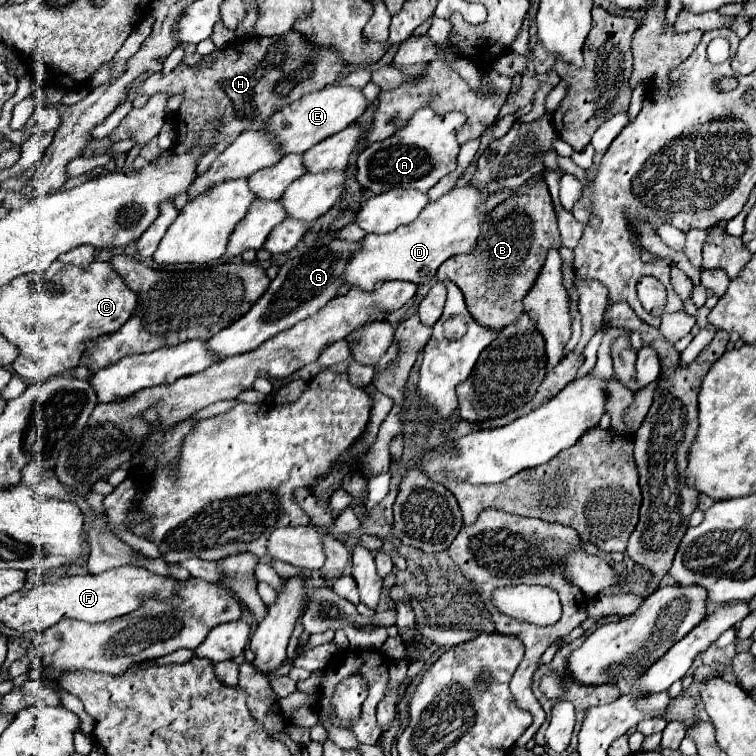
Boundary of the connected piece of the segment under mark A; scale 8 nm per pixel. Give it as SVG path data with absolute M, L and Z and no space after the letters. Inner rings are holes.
M422 108L408 120L402 130L398 130L384 142L370 144L368 150L360 152L356 180L372 194L382 194L392 188L416 188L420 192L428 192L440 178L456 170L460 152L456 132L464 122L464 114L436 114L432 108Z

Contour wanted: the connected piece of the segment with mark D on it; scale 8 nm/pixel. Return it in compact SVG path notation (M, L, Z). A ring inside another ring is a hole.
M472 184L456 186L436 202L430 202L416 222L396 228L390 234L366 234L362 238L362 250L348 262L348 286L360 286L372 290L376 282L384 280L408 280L414 284L430 282L442 262L458 254L470 254L476 248L480 226L488 212L478 212L478 206L488 200L488 190Z

